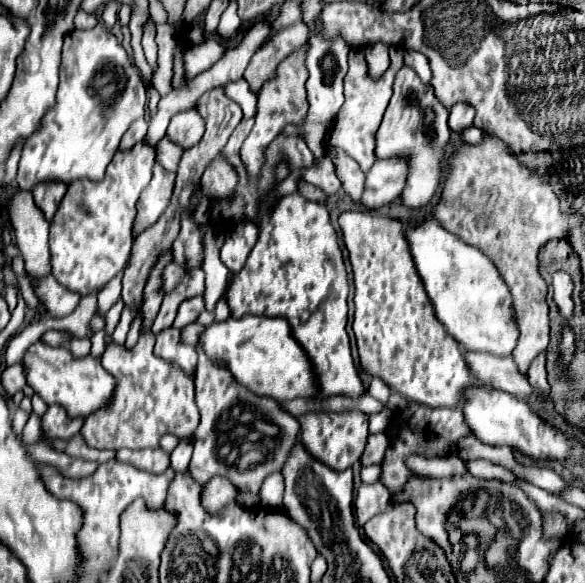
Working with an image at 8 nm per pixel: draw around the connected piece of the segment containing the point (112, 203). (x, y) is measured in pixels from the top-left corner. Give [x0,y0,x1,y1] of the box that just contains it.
[49,139,155,295]

